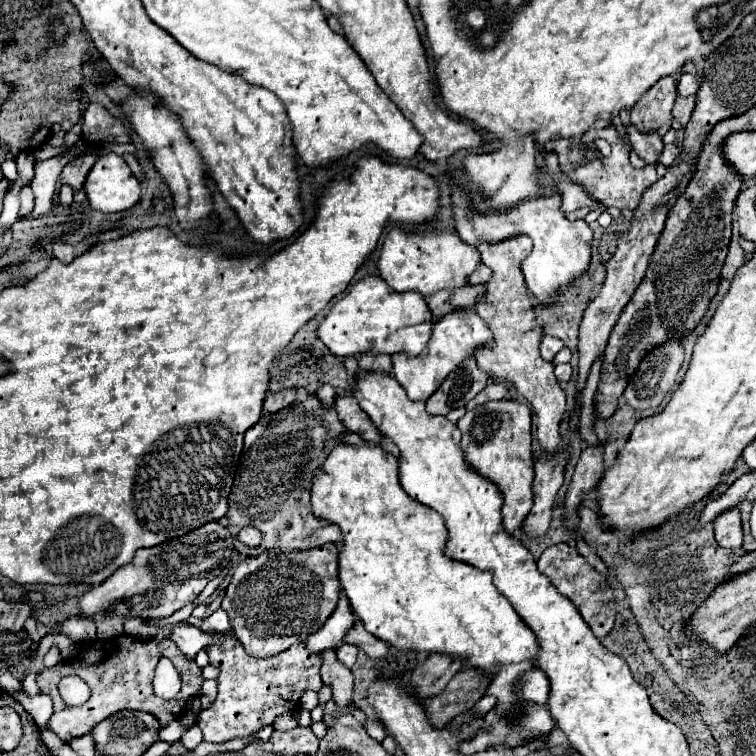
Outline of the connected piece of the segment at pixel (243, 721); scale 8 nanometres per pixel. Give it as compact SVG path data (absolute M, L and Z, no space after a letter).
M224 634L222 644L210 644L204 648L210 664L220 670L218 696L208 710L198 716L198 726L204 732L206 742L228 742L232 738L246 738L260 728L272 724L280 714L296 712L304 692L322 688L320 666L322 654L306 648L306 642L294 644L286 652L270 658L252 658L232 634Z

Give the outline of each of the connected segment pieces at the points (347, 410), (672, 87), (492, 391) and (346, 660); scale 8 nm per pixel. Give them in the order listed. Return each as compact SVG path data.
M338 396L336 398L336 412L338 412L342 424L346 426L346 430L360 434L366 442L380 444L380 440L382 440L380 430L372 424L370 416L358 406L356 398L352 398L352 396Z
M660 78L632 108L630 120L640 132L664 136L672 128L672 106L676 100L676 80Z
M488 384L474 400L470 400L468 404L466 404L466 410L472 410L472 408L476 408L478 404L484 404L484 402L488 402L488 400L502 400L502 398L506 398L508 396L508 386L506 384Z
M342 644L340 648L338 648L338 658L340 658L340 662L344 664L344 666L352 666L354 662L356 662L356 654L358 654L358 648L356 646L350 646L350 644Z

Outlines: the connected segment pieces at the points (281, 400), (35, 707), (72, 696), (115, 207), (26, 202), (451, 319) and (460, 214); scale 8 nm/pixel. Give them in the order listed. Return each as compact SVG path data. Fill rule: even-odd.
M282 390L282 392L268 392L266 400L264 400L264 410L262 414L276 414L280 410L284 410L286 406L290 406L296 400L296 390Z
M24 688L14 690L12 696L24 706L24 710L34 718L34 722L36 722L40 728L44 728L44 726L48 724L48 720L50 720L50 716L52 716L52 700L50 700L48 696L38 694L38 696L32 698L32 696L28 696L28 694L24 692Z
M78 676L62 678L58 690L68 706L82 706L90 698L90 688Z
M102 154L86 178L84 192L94 210L124 212L140 202L140 182L118 154Z
M24 188L20 192L20 200L22 200L22 208L20 208L20 214L22 216L28 216L32 210L34 210L34 194L30 188Z
M474 310L448 312L448 316L442 316L432 326L430 342L426 344L426 350L420 352L420 356L392 356L392 372L410 400L426 400L454 368L472 356L478 346L486 344L492 344L492 332Z
M452 186L452 206L454 206L454 226L464 242L476 246L478 240L500 242L510 236L526 234L534 240L534 248L528 258L522 262L522 272L526 278L528 290L538 300L550 298L550 294L572 280L580 278L590 264L590 248L592 248L592 230L584 220L570 222L560 210L560 196L536 196L530 200L522 200L518 206L498 212L498 214L478 214L472 208L472 192L462 186Z

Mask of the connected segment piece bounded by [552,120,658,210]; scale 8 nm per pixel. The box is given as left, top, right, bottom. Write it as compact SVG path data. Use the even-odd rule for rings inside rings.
M596 122L580 140L580 148L576 148L574 144L570 144L568 138L556 138L552 140L552 150L558 154L560 158L560 168L562 172L566 172L566 176L580 184L596 202L600 202L602 206L610 208L630 208L634 210L640 202L640 196L644 190L648 190L656 180L656 166L652 164L646 164L642 170L636 170L632 168L630 160L628 160L628 154L630 154L630 146L626 142L622 142L622 138L618 136L616 128L612 122ZM590 138L606 138L612 146L612 154L608 158L596 158L596 160L588 160L586 158L586 150L590 148Z

